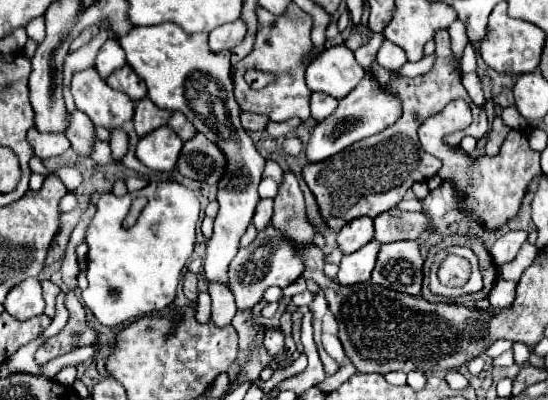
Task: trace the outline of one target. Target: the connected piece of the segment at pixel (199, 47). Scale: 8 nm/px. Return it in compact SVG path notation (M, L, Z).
M165 22L159 26L135 26L127 36L117 38L125 50L127 64L147 84L147 96L155 106L171 112L183 112L197 132L205 134L225 154L225 172L217 184L219 212L215 218L213 236L207 242L205 276L209 282L227 284L227 266L239 250L239 238L245 234L255 206L259 202L259 180L263 176L265 158L259 154L251 136L239 122L239 104L233 96L229 76L229 52L211 52L207 34L185 34L181 26Z

